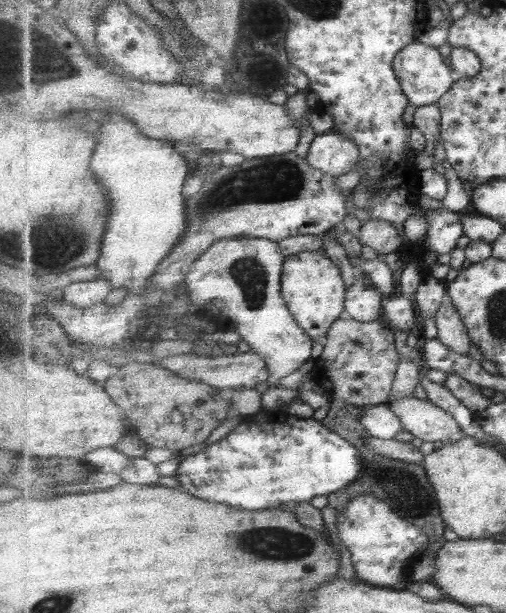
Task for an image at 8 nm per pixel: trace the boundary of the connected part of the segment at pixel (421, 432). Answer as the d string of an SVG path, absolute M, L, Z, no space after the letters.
M393 395L389 404L403 420L405 429L424 442L456 444L466 437L459 420L429 399L415 396L397 399Z

